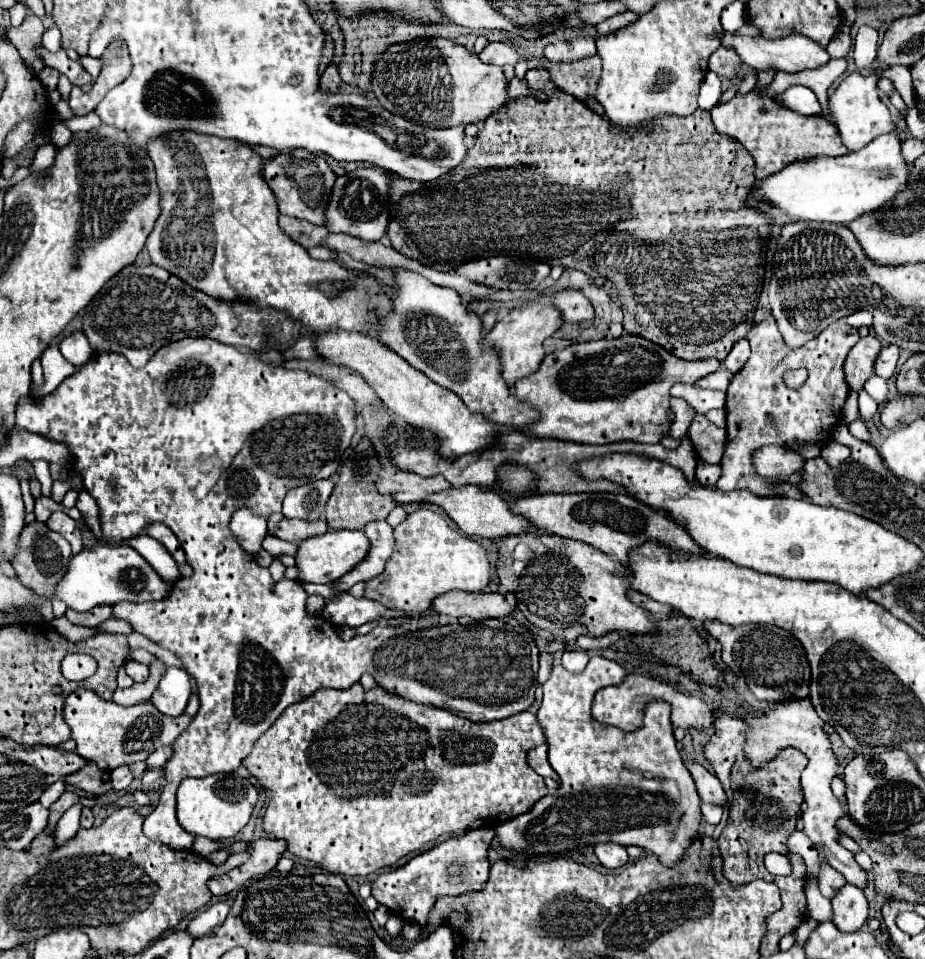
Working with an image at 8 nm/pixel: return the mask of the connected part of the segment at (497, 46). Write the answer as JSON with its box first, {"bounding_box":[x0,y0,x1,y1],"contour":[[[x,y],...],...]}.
{"bounding_box":[479,42,525,66],"contour":[[[489,42],[487,48],[479,54],[479,58],[487,64],[497,64],[497,66],[517,66],[525,56],[511,44],[507,42]]]}

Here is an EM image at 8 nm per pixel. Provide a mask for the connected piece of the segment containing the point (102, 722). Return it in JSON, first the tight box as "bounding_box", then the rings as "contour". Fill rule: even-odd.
{"bounding_box":[63,688,191,770],"contour":[[[85,688],[75,690],[65,700],[63,716],[73,732],[71,738],[77,742],[75,752],[105,770],[145,760],[153,750],[173,744],[173,740],[189,726],[191,720],[191,716],[163,716],[151,702],[125,708],[115,702],[107,702]]]}

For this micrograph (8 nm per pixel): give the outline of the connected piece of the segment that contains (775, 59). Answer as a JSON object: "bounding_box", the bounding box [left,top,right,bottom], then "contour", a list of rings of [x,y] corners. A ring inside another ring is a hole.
{"bounding_box":[721,32,831,72],"contour":[[[721,32],[721,44],[727,46],[727,48],[735,48],[737,54],[741,56],[741,60],[755,68],[755,70],[783,70],[783,72],[799,72],[799,70],[805,70],[805,68],[819,68],[823,64],[827,64],[831,60],[829,52],[819,46],[815,40],[803,36],[803,34],[789,34],[785,38],[779,38],[779,40],[765,40],[761,36],[757,38],[741,38],[737,34],[731,34],[731,32]]]}

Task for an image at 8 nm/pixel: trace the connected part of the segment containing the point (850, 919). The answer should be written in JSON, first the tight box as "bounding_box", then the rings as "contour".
{"bounding_box":[831,884,869,932],"contour":[[[845,884],[831,898],[831,904],[833,904],[833,924],[841,932],[855,932],[865,924],[869,906],[861,888]]]}

